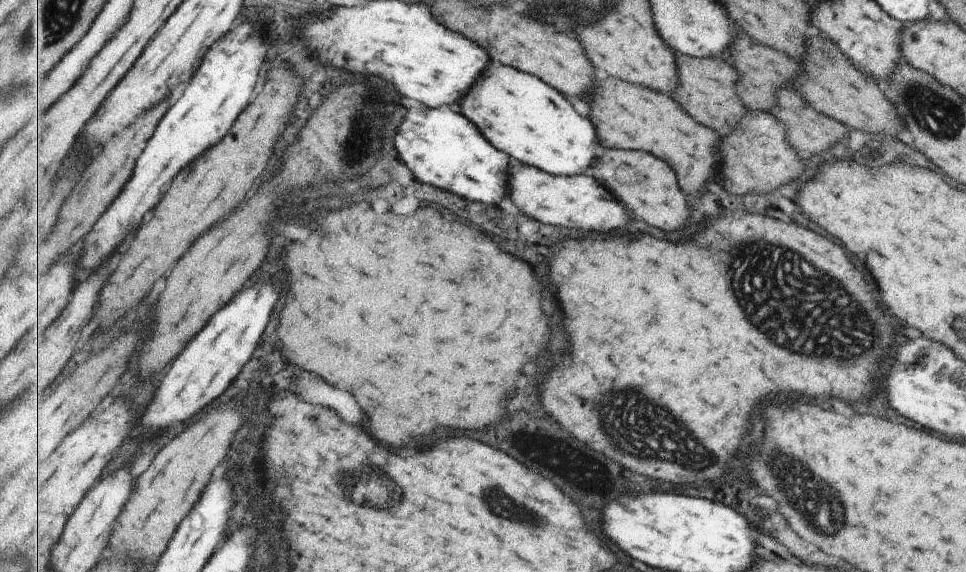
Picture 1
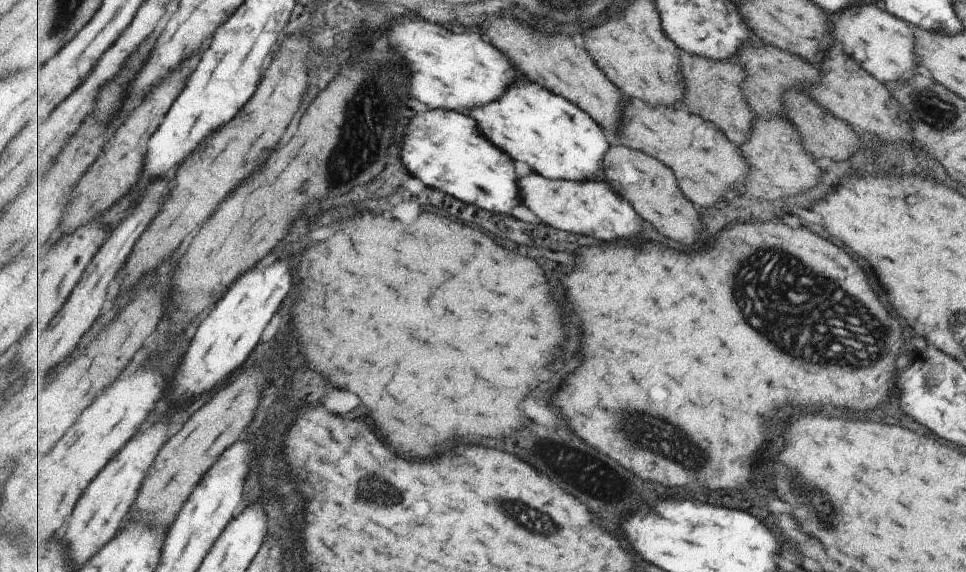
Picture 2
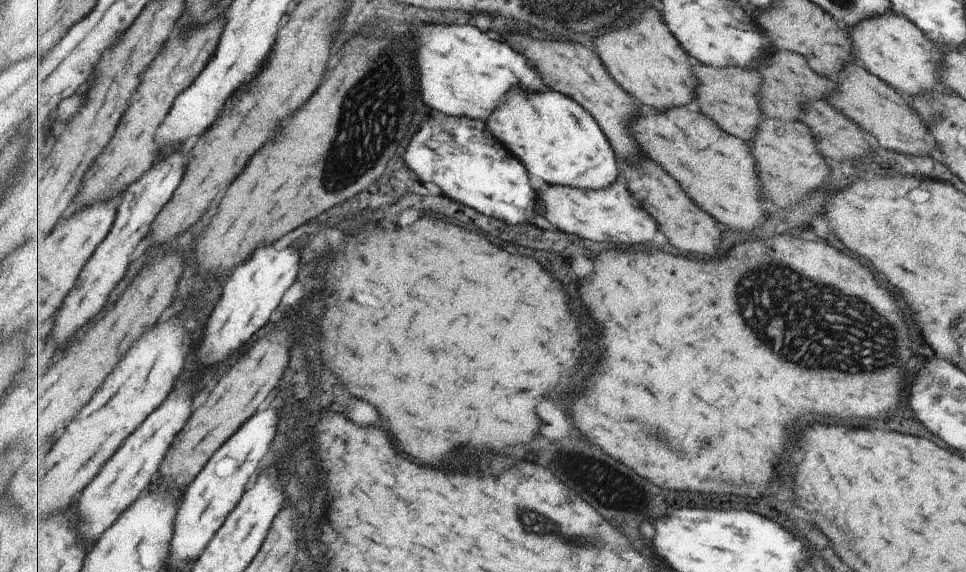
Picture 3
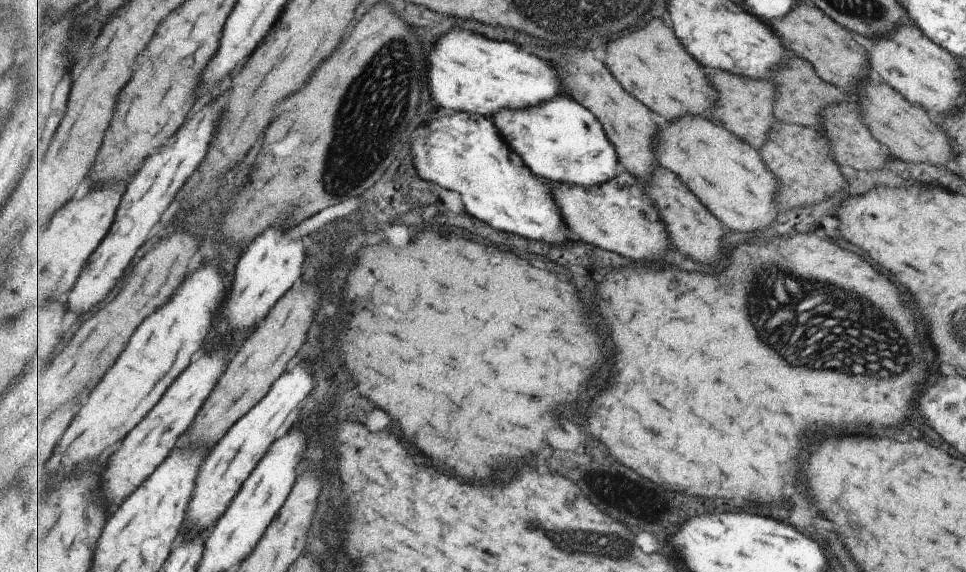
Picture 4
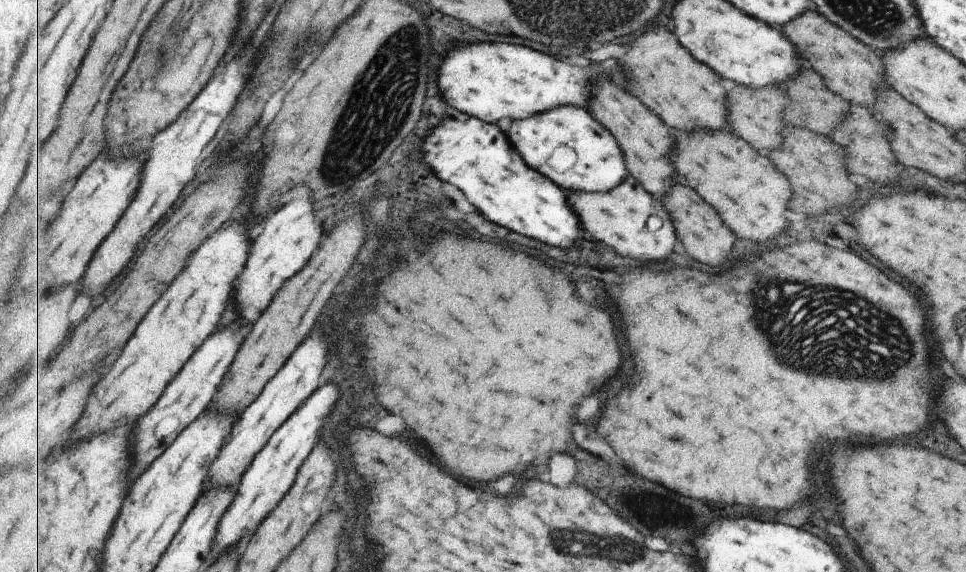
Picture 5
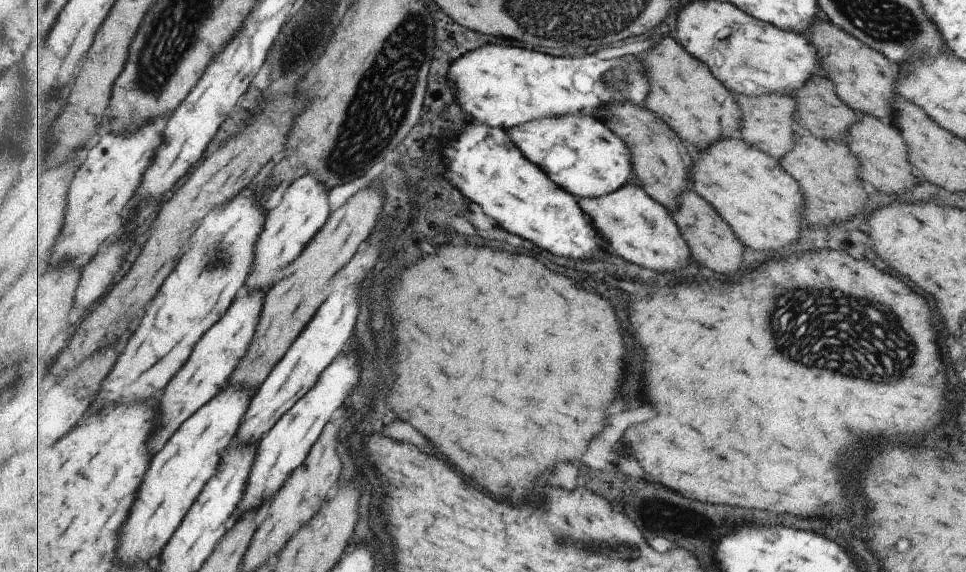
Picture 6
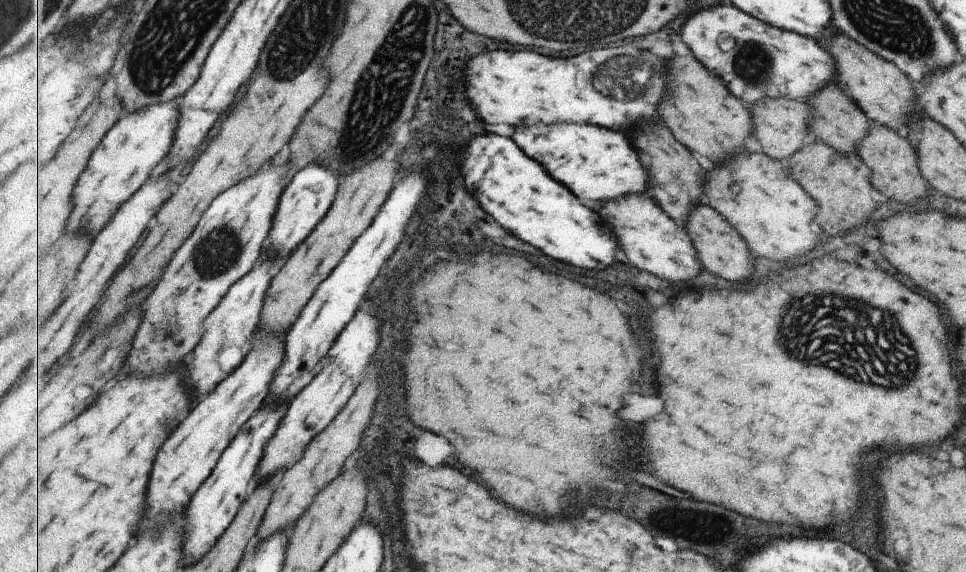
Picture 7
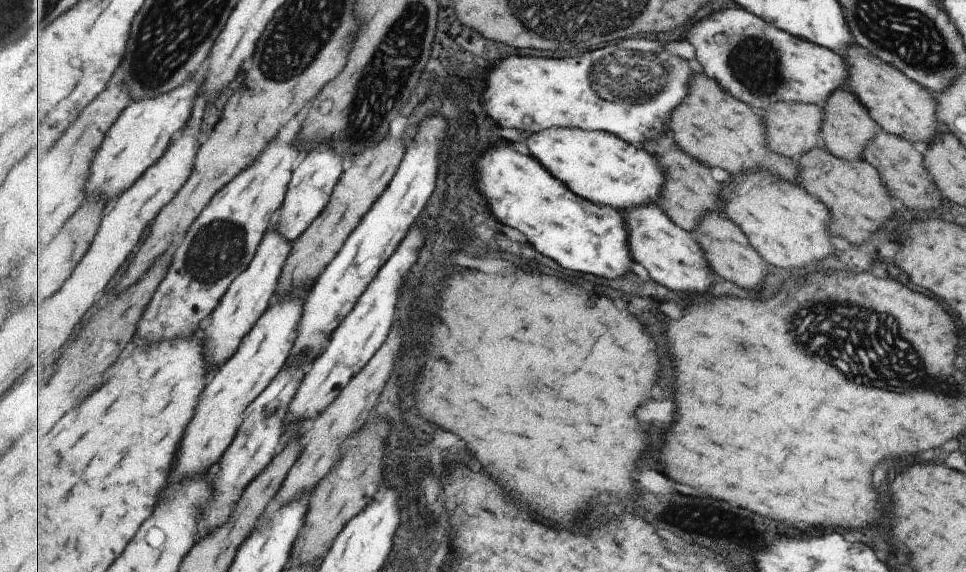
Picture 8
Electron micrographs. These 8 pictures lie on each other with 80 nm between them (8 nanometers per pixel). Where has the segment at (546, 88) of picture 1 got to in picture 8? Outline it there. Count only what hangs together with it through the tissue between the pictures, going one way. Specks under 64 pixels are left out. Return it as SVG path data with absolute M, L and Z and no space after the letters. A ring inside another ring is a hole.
M551 128L529 134L527 148L531 150L531 156L539 158L539 162L543 162L547 170L551 170L551 174L567 182L567 186L571 186L575 194L591 202L615 206L619 210L649 204L653 200L658 202L663 184L667 182L657 158L653 158L649 151L607 132Z

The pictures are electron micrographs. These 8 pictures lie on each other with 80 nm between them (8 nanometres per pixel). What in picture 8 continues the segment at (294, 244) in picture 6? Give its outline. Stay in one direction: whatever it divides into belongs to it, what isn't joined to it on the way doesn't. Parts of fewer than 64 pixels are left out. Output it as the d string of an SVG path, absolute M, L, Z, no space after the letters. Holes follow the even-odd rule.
M319 148L309 152L309 156L302 160L299 168L295 170L295 182L291 182L287 191L279 220L279 234L283 234L289 242L295 242L327 208L341 176L343 176L343 158L335 150Z

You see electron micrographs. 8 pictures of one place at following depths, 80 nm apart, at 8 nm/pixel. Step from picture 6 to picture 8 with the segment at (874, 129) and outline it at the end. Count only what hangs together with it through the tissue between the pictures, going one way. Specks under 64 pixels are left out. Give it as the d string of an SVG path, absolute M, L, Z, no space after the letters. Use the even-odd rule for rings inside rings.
M878 128L874 137L865 143L862 158L877 170L879 180L889 196L900 200L905 208L911 210L937 208L939 201L943 199L924 169L921 149L903 137L886 133Z

